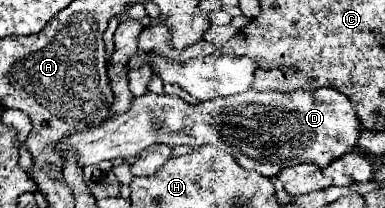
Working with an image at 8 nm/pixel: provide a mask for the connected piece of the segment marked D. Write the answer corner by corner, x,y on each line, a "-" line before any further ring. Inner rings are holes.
318,88
314,94
300,90
292,94
248,90
200,104
188,104
182,98
168,94
160,96
146,92
144,96
134,98
124,114
106,120
100,128
64,136
56,144
56,152
64,162
70,156
76,156
78,164
86,168
102,160
136,158
154,144
168,144
172,148
182,144
192,148
214,144
230,152
244,170
256,170
272,178
288,164
312,162
326,168
338,156
352,152
360,138
360,130
362,124
356,108
344,94
332,88

